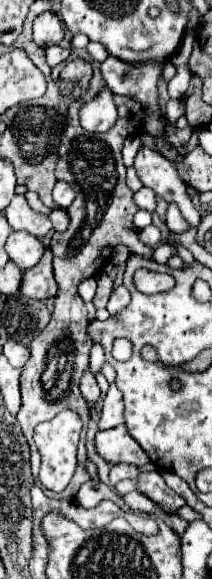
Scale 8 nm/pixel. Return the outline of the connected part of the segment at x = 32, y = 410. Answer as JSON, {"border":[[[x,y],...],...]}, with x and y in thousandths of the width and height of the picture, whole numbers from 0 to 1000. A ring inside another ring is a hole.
{"border":[[[528,166],[538,169],[538,180],[557,187],[557,207],[547,214],[509,225],[509,228],[481,228],[481,231],[415,231],[415,225],[396,225],[377,218],[377,204],[368,204],[368,190],[377,190],[377,180],[340,180],[330,190],[321,190],[321,221],[311,228],[292,231],[292,245],[283,245],[283,256],[274,256],[274,283],[264,283],[264,307],[292,311],[292,314],[321,314],[349,328],[358,328],[358,345],[340,349],[340,356],[321,359],[321,370],[330,370],[330,394],[311,401],[264,401],[245,408],[245,418],[236,418],[236,432],[255,439],[255,477],[264,477],[264,487],[274,487],[274,508],[264,508],[264,518],[255,518],[255,539],[245,539],[245,549],[226,556],[226,563],[151,587],[142,594],[142,622],[123,625],[123,632],[104,636],[104,649],[94,649],[94,680],[104,680],[104,701],[94,701],[94,712],[85,712],[85,729],[104,736],[104,746],[142,772],[142,800],[156,813],[189,812],[193,789],[170,774],[156,760],[156,750],[170,732],[179,729],[217,729],[236,722],[255,722],[274,712],[292,708],[340,708],[377,718],[377,725],[392,729],[392,741],[377,751],[377,762],[363,779],[363,807],[340,826],[340,832],[321,836],[321,843],[292,851],[255,853],[250,858],[274,862],[344,860],[368,850],[368,843],[415,829],[415,817],[406,815],[401,796],[410,791],[406,781],[406,743],[415,743],[415,725],[425,725],[425,712],[415,712],[415,698],[396,694],[387,680],[377,680],[377,653],[387,646],[406,642],[415,636],[415,611],[425,611],[425,601],[434,594],[415,591],[406,584],[406,528],[368,508],[368,491],[396,484],[396,480],[434,480],[453,477],[491,456],[528,446],[528,435],[547,425],[585,421],[613,428],[613,435],[632,439],[670,439],[679,446],[717,446],[717,432],[689,428],[679,421],[651,418],[651,404],[623,390],[623,373],[642,370],[642,352],[623,349],[623,328],[594,321],[594,301],[585,301],[585,283],[575,283],[575,245],[594,235],[632,231],[642,228],[642,214],[660,218],[670,207],[679,207],[679,187],[632,176],[623,169],[594,169],[594,166]]]}

